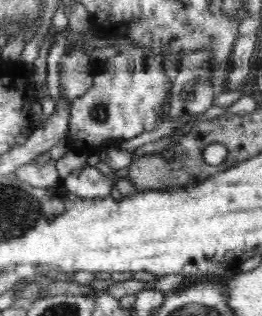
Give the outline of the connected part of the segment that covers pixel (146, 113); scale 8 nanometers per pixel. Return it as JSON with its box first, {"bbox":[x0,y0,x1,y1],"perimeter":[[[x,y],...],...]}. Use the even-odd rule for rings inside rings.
{"bbox":[68,46,170,148],"perimeter":[[[129,46],[118,54],[108,58],[103,70],[93,74],[92,87],[78,99],[74,99],[70,107],[68,137],[76,141],[83,140],[86,145],[96,145],[103,148],[108,140],[130,139],[144,131],[154,131],[162,123],[162,105],[168,99],[170,91],[170,77],[168,77],[162,63],[162,56],[154,54],[149,47]]]}

